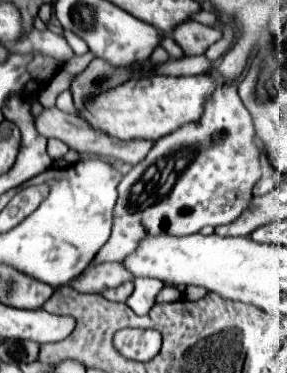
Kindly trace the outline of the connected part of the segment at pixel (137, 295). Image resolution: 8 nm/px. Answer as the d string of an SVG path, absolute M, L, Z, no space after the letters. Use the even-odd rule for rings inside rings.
M135 278L133 282L135 282L135 290L129 296L127 304L133 308L135 314L147 314L153 308L153 300L155 300L157 292L165 284L155 278Z

